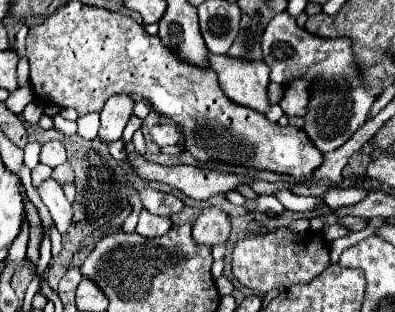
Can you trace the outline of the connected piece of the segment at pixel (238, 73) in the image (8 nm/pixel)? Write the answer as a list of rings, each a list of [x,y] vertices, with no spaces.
[[[229,55],[209,57],[211,69],[219,75],[219,85],[229,99],[235,103],[265,113],[267,103],[267,85],[269,85],[269,67],[265,61],[247,63],[247,59],[229,59]]]

